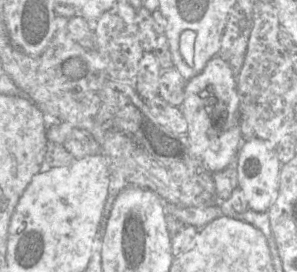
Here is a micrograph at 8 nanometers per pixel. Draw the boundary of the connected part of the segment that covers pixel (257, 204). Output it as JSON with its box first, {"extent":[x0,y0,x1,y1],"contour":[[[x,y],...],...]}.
{"extent":[237,138,281,210],"contour":[[[257,138],[243,140],[237,154],[237,179],[249,209],[269,210],[279,188],[281,166],[276,148]]]}

